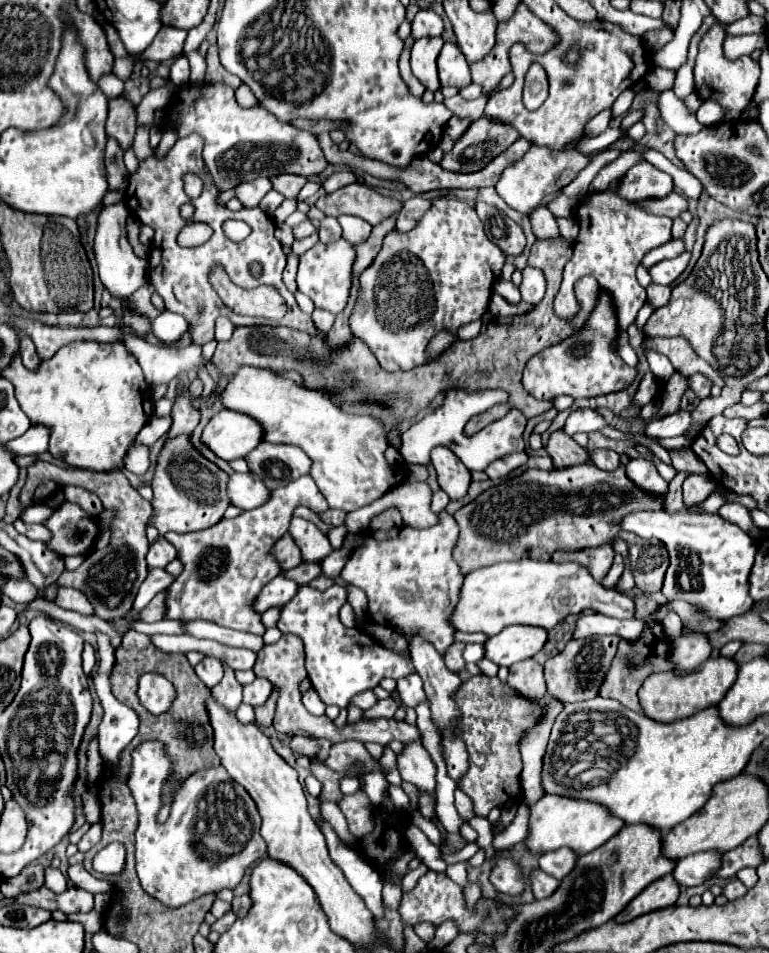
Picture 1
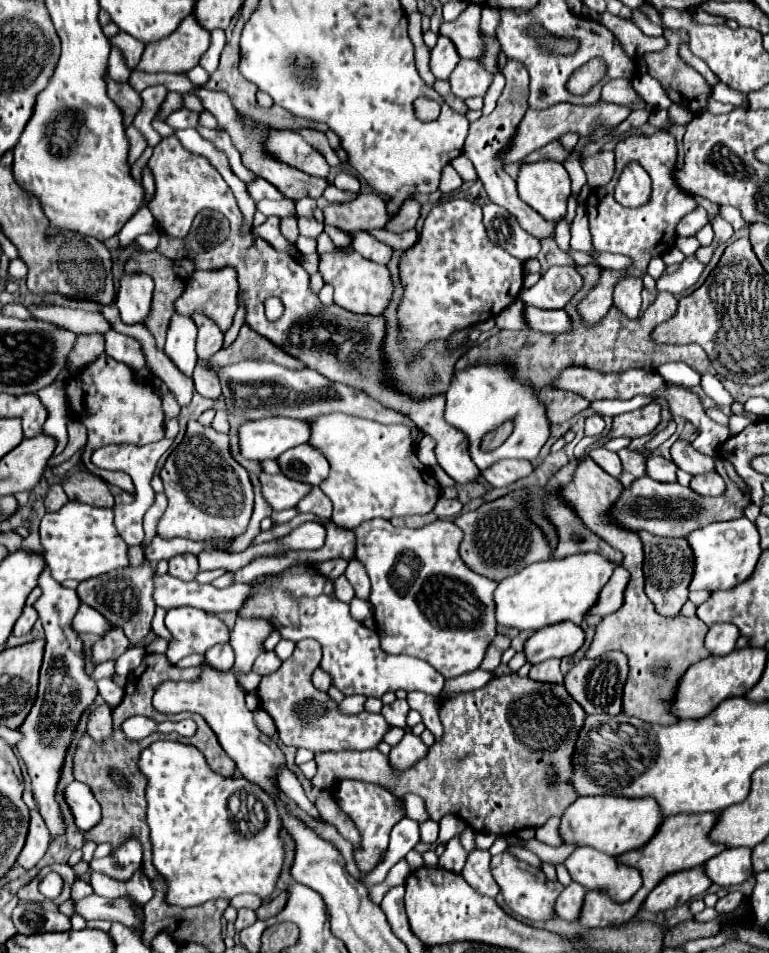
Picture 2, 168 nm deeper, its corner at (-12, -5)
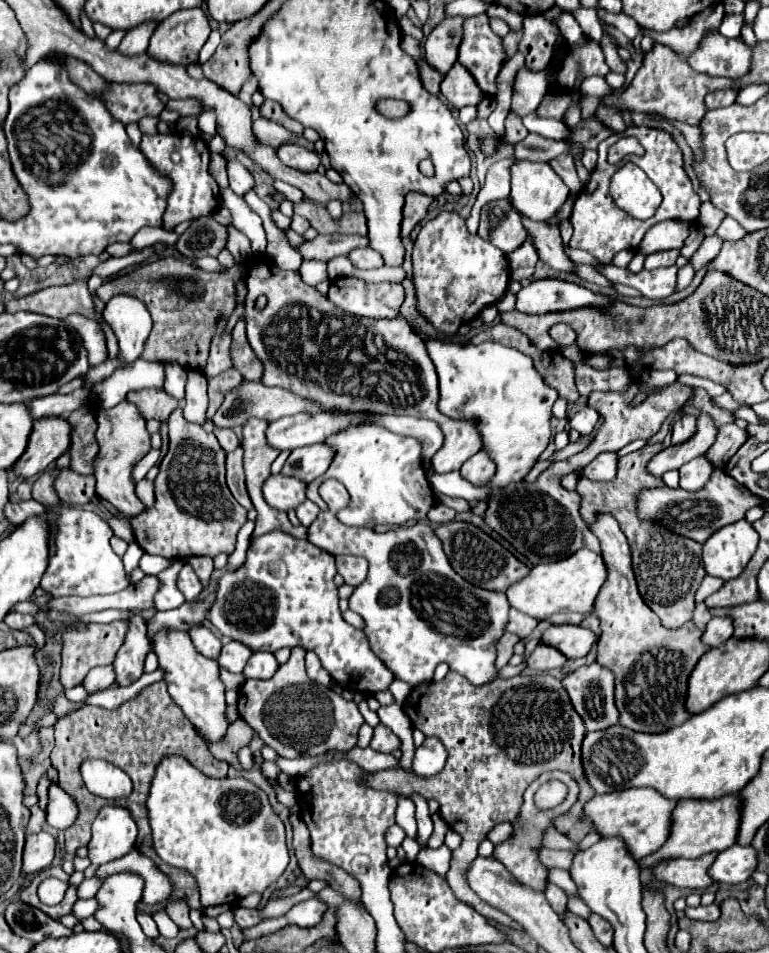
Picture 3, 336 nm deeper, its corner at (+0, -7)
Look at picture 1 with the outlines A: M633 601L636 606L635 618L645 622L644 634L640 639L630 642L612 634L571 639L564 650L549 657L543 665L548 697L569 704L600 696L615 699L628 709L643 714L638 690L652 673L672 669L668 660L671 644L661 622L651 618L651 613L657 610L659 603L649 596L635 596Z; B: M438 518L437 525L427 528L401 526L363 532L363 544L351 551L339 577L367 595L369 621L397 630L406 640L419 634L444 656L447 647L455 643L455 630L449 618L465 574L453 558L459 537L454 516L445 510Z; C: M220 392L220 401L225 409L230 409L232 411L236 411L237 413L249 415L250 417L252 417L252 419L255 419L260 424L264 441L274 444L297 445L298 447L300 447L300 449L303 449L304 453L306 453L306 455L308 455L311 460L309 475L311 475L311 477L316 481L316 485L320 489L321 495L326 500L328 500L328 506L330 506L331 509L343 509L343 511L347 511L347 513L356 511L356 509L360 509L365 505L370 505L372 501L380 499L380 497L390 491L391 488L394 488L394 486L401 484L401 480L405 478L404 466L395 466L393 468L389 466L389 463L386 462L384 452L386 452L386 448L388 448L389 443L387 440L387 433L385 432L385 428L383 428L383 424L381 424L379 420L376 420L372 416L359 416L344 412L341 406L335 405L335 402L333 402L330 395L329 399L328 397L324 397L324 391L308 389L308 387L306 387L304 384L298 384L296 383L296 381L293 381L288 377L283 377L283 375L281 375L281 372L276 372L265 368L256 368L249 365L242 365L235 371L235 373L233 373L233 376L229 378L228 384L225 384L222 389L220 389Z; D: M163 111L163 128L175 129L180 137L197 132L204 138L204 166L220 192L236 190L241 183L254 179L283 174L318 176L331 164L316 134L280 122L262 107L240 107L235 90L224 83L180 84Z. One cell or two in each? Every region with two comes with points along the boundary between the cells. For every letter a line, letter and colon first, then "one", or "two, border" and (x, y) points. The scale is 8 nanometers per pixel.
A: two, border (621, 640), (616, 647), (612, 662), (599, 684), (598, 695)
B: one
C: one
D: one

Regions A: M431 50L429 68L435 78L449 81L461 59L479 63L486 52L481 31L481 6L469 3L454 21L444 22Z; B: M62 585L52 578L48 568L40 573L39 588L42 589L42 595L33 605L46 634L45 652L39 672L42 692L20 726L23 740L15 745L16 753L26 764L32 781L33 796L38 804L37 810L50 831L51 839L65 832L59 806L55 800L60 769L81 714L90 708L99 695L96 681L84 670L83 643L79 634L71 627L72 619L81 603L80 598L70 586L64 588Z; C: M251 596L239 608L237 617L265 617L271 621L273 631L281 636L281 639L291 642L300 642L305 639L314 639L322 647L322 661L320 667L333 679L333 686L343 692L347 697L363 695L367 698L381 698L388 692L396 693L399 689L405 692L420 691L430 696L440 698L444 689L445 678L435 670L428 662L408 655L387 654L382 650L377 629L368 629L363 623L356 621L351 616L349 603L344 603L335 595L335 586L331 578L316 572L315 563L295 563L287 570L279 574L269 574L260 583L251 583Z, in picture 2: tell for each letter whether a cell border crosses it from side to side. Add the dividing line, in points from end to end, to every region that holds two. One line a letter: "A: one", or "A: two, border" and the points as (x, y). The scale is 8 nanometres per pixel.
A: two, border (440, 35), (445, 35), (452, 42), (461, 58)
B: one
C: one

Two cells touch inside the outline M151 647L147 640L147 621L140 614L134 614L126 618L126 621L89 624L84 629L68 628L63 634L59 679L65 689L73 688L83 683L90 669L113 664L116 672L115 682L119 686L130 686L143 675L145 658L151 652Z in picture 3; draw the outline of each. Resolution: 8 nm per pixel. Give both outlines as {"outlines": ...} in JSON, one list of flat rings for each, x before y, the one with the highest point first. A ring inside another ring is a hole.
{"outlines":[[[134,614,126,618,127,631,124,642,117,650,113,666,115,666,115,682,119,686,130,686,143,675,146,655,151,652,147,640,147,621]],[[123,620,109,624,89,624,84,629,68,628,63,634,62,668,59,676,64,688,73,688,83,683,90,669,96,666,113,664,117,650,124,642,126,631,127,623]]]}

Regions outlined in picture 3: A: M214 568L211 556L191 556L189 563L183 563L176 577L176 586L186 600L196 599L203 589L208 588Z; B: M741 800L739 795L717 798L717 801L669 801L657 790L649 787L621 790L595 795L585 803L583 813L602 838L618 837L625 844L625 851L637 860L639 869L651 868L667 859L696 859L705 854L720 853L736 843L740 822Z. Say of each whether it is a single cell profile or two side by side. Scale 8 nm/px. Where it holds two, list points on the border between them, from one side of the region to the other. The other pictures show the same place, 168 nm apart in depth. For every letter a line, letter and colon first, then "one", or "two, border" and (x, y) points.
A: two, border (189, 563), (197, 576), (203, 588)
B: two, border (677, 801), (671, 810), (670, 828), (667, 838), (651, 853), (637, 860)

